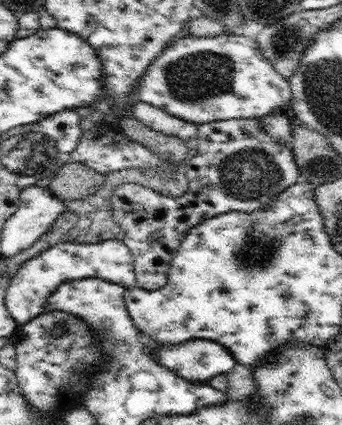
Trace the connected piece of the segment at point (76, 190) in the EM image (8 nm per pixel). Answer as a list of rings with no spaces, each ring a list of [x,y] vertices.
[[[70,160],[60,167],[49,188],[62,200],[85,200],[100,188],[105,178],[106,174],[100,174],[88,165]]]

